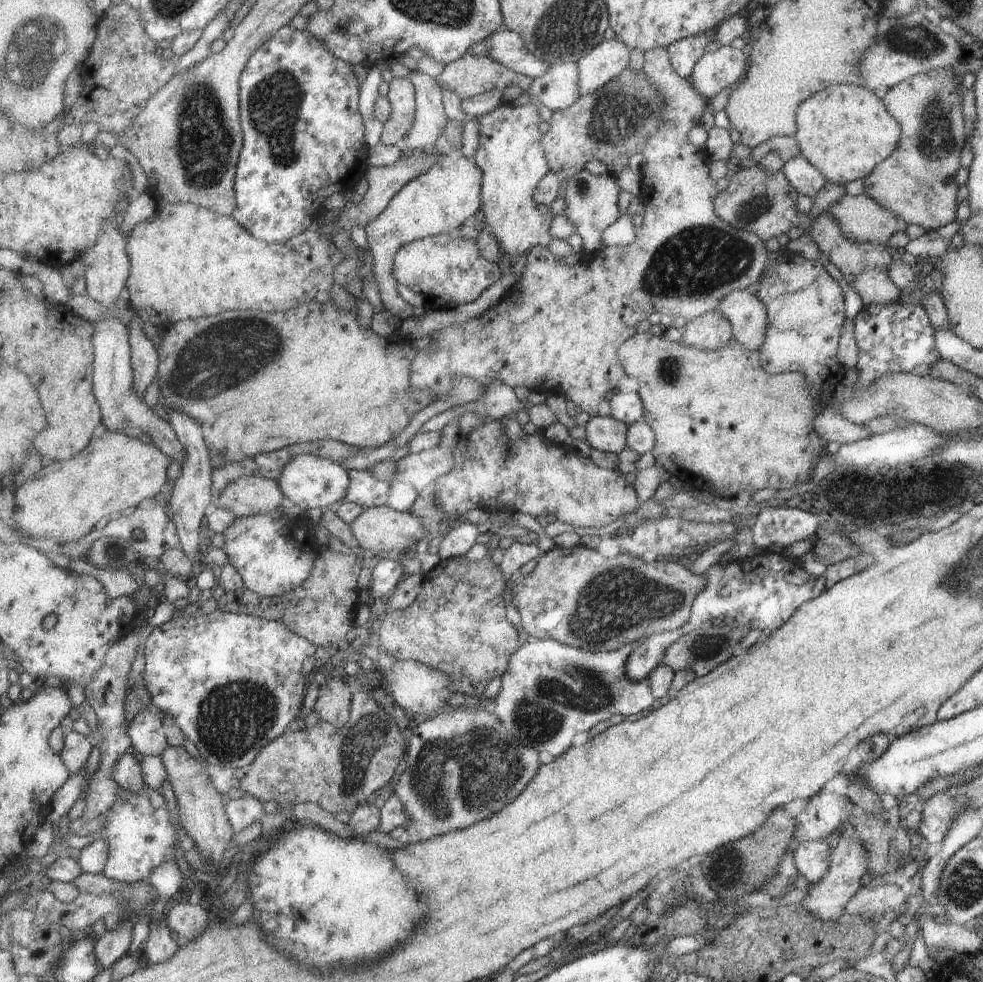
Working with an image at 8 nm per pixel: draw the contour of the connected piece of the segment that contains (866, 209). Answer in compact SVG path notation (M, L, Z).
M845 194L840 201L835 202L828 209L828 212L840 224L843 237L852 242L868 241L869 243L886 245L889 238L897 230L904 229L904 225L899 217L895 217L889 210L882 208L875 200L866 195L853 197Z

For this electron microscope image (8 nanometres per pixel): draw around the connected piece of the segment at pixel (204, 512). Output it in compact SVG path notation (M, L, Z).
M175 410L166 411L173 430L179 437L179 441L185 448L187 459L183 462L181 475L172 485L170 502L170 515L176 525L182 549L191 556L192 559L199 562L200 554L203 552L204 541L199 536L199 530L206 525L207 516L214 508L215 497L212 494L212 469L210 455L211 450L207 447L203 428L199 422L195 422L189 414L185 412L175 412Z

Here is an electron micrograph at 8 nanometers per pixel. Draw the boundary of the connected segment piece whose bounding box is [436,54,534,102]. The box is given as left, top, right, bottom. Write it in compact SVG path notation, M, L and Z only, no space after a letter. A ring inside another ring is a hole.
M467 54L445 66L444 71L436 78L436 82L443 90L457 94L463 102L496 88L505 89L511 84L517 84L524 91L529 92L534 79L506 68L489 56Z

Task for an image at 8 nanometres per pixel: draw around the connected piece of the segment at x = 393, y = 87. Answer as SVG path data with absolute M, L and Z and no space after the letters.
M409 74L388 83L386 98L393 106L393 114L383 124L383 134L379 140L382 145L401 145L416 120L416 95L417 90Z

